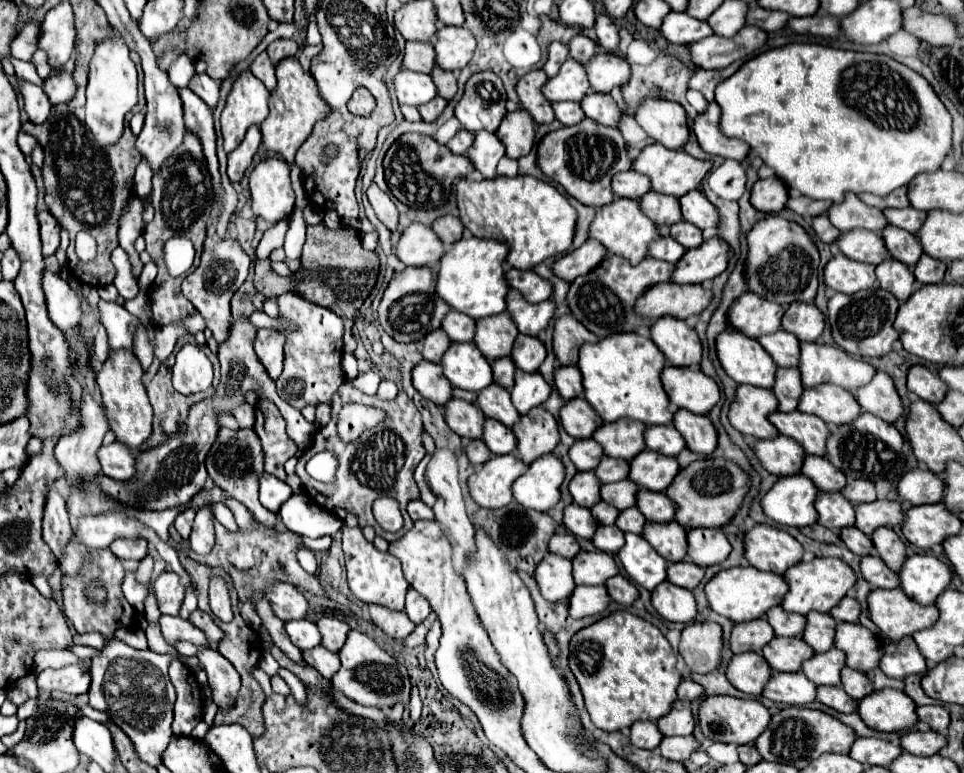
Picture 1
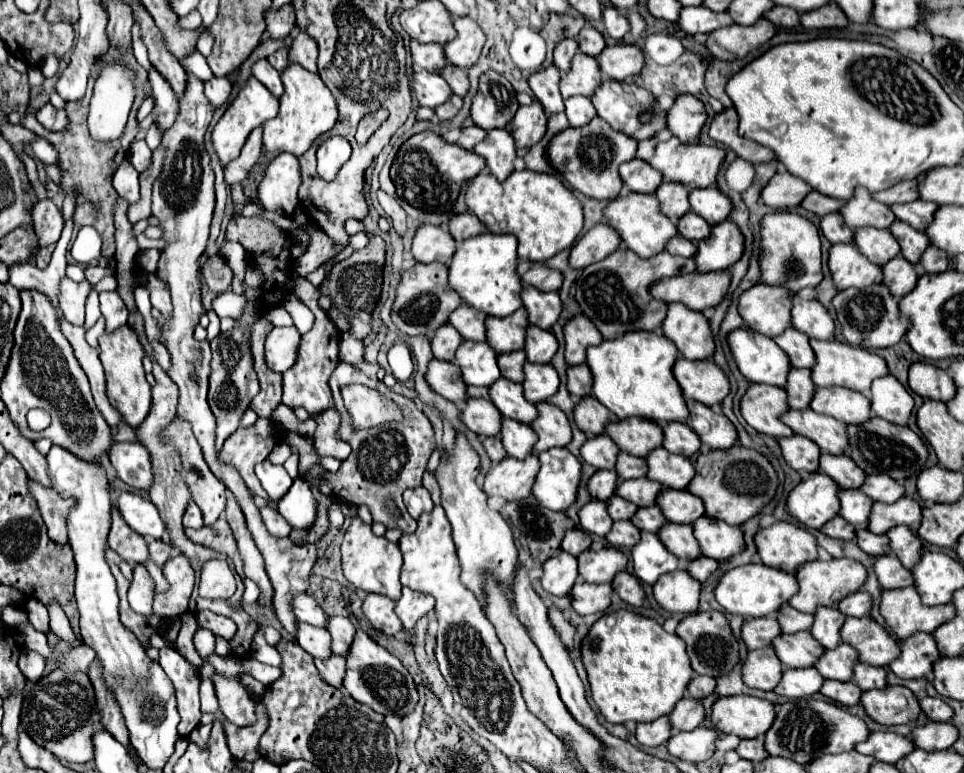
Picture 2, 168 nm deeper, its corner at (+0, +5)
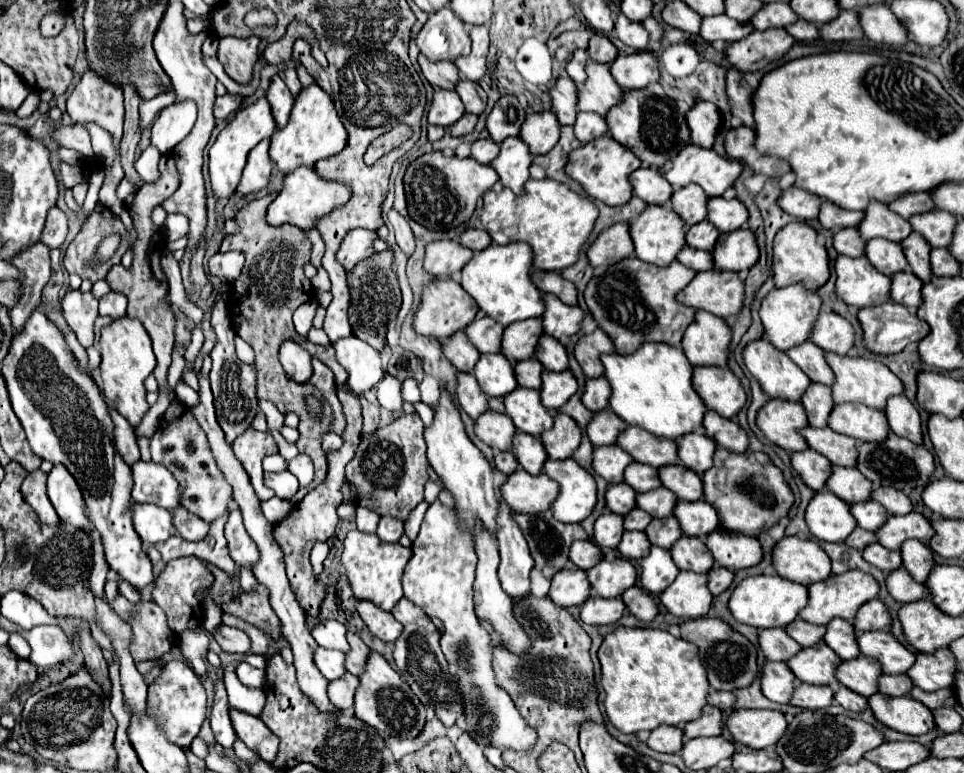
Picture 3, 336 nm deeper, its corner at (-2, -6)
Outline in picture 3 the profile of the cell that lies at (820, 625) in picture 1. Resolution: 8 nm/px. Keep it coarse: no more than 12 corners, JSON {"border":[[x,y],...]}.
{"border":[[833,618],[823,642],[841,658],[859,656],[851,622]]}

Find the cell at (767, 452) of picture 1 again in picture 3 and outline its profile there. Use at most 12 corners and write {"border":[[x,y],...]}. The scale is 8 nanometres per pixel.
{"border":[[817,450],[793,452],[791,466],[815,492],[823,490],[831,462]]}

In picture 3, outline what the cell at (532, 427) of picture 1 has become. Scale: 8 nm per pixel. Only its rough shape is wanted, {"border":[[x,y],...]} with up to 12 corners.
{"border":[[557,414],[541,434],[551,460],[571,458],[581,442],[577,422]]}

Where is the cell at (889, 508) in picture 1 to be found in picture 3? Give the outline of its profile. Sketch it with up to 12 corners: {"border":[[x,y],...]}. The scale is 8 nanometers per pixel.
{"border":[[919,512],[887,516],[875,532],[897,550],[909,538],[927,542],[935,532]]}

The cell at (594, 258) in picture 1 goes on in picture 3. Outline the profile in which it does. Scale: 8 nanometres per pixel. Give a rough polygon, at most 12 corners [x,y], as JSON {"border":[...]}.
{"border":[[613,224],[589,246],[593,268],[633,256],[629,224]]}

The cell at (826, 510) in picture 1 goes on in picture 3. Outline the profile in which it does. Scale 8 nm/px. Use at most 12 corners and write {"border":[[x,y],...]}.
{"border":[[865,500],[851,506],[859,528],[875,532],[887,520],[881,504]]}

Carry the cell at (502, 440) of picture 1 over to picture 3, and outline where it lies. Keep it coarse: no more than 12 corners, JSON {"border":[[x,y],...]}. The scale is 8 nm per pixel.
{"border":[[517,432],[513,454],[533,476],[543,470],[547,452],[537,436]]}

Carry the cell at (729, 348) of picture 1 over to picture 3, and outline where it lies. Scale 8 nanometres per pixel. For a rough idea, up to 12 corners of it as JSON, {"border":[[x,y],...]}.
{"border":[[765,338],[743,362],[769,398],[799,402],[811,384]]}

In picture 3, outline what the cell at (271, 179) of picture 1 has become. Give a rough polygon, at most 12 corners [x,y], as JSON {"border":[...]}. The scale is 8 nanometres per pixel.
{"border":[[313,168],[285,174],[267,224],[313,228],[349,200]]}

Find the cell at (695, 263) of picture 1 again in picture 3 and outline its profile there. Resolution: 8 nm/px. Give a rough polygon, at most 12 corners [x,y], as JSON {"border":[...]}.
{"border":[[721,234],[711,256],[717,270],[749,270],[759,258],[755,234]]}

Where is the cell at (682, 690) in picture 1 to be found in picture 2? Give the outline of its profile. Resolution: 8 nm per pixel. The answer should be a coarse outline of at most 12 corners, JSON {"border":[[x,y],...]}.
{"border":[[695,675],[687,687],[691,697],[703,699],[715,693],[713,677]]}

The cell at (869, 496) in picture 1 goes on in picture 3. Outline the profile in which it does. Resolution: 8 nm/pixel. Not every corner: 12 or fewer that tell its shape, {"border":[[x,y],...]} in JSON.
{"border":[[895,488],[873,490],[887,514],[909,514],[909,498]]}

